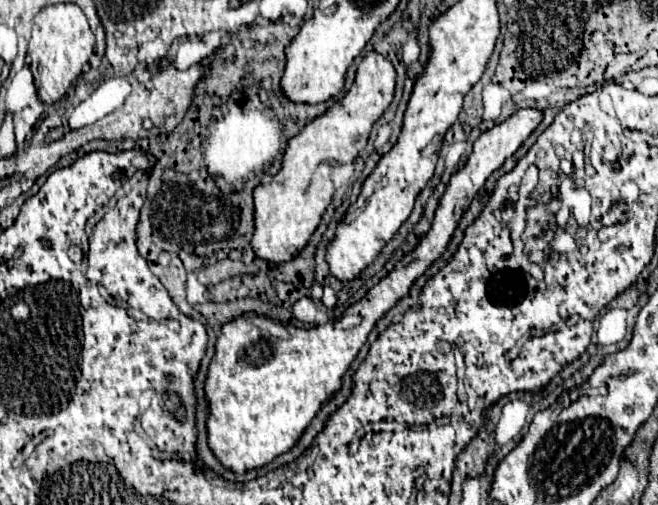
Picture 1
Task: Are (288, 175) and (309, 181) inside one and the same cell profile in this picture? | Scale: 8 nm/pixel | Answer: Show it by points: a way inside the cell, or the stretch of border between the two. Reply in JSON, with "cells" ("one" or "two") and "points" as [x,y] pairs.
{"cells":"one","points":[[298,180]]}

